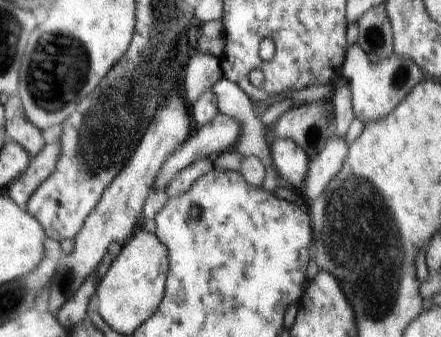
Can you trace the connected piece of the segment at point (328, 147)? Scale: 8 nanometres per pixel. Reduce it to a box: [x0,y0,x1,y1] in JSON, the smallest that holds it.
[301,134,348,200]

